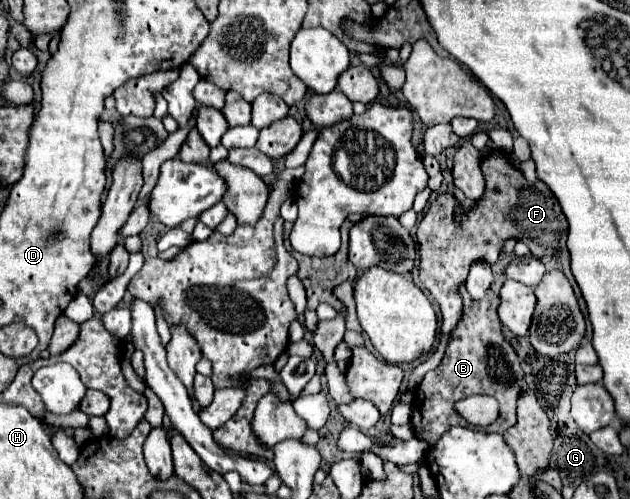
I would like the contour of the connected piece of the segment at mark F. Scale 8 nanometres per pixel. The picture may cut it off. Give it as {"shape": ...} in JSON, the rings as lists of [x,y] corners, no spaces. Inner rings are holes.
{"shape":[[[501,151],[485,157],[485,161],[481,161],[481,169],[487,181],[487,191],[477,201],[477,207],[465,213],[465,219],[461,225],[455,225],[453,221],[457,199],[445,193],[445,195],[439,195],[429,205],[425,217],[417,227],[417,241],[419,241],[419,253],[421,253],[419,277],[425,289],[433,295],[433,299],[439,305],[439,311],[443,315],[443,325],[441,325],[443,335],[436,350],[421,365],[413,369],[407,383],[409,393],[415,393],[425,373],[434,370],[444,357],[447,337],[461,317],[461,295],[457,289],[459,289],[459,283],[467,279],[469,265],[475,259],[483,259],[493,265],[501,253],[503,243],[511,237],[515,237],[517,241],[523,241],[531,249],[531,253],[541,261],[567,259],[565,241],[567,241],[569,227],[551,189],[543,181],[537,181],[537,183],[525,181],[521,171],[517,171]],[[561,251],[565,251],[565,257],[559,257]]]}

